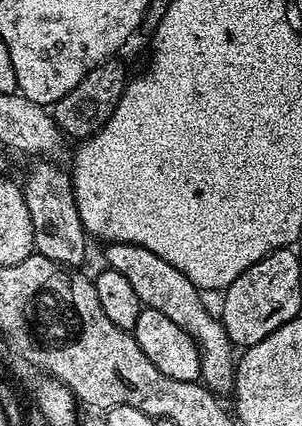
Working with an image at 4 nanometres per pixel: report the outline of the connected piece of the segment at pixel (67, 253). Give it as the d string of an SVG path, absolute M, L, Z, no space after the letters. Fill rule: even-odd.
M37 161L23 178L23 190L27 210L31 212L33 249L36 254L74 269L82 266L85 259L87 232L79 217L79 209L73 192L73 180L53 164L53 161Z

